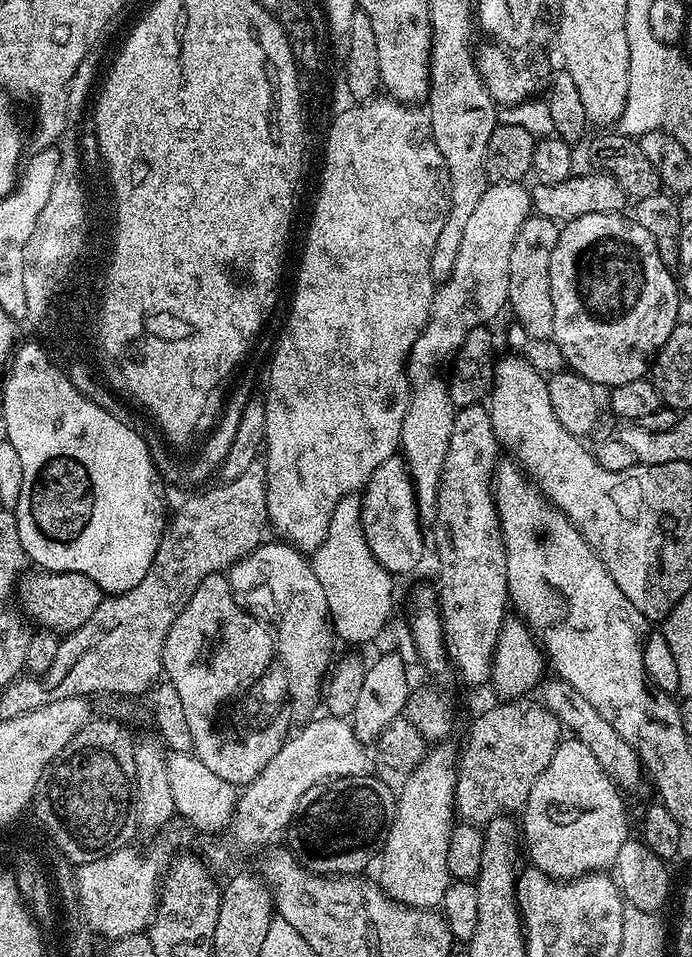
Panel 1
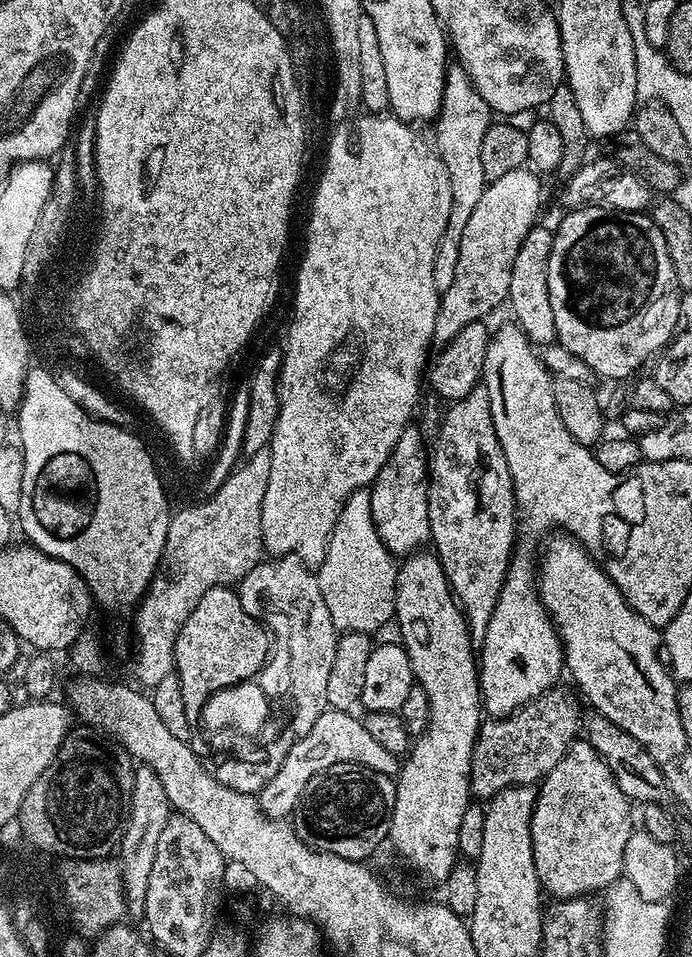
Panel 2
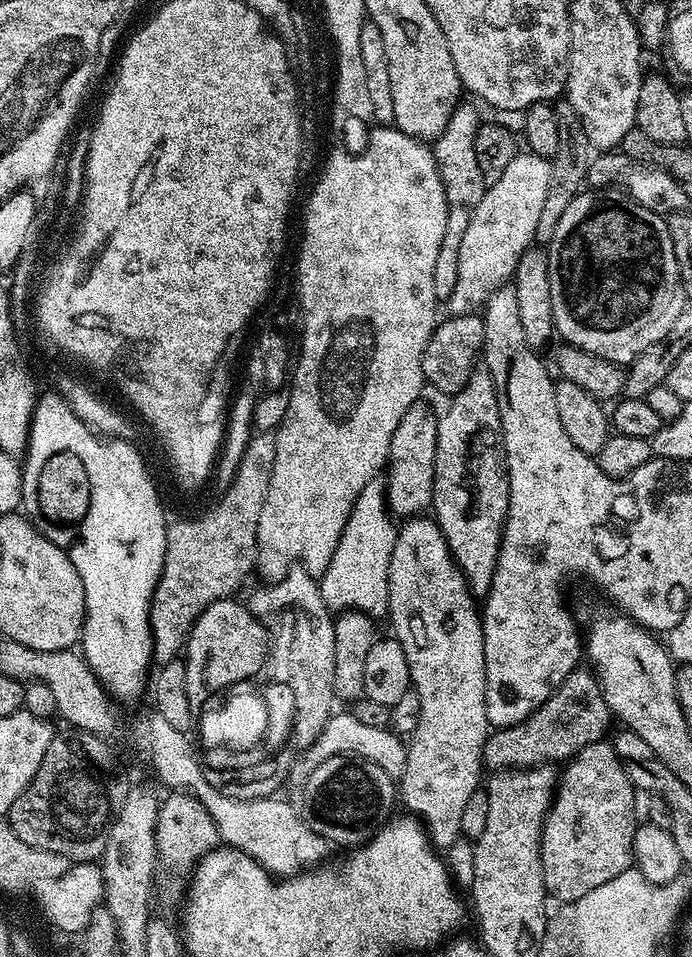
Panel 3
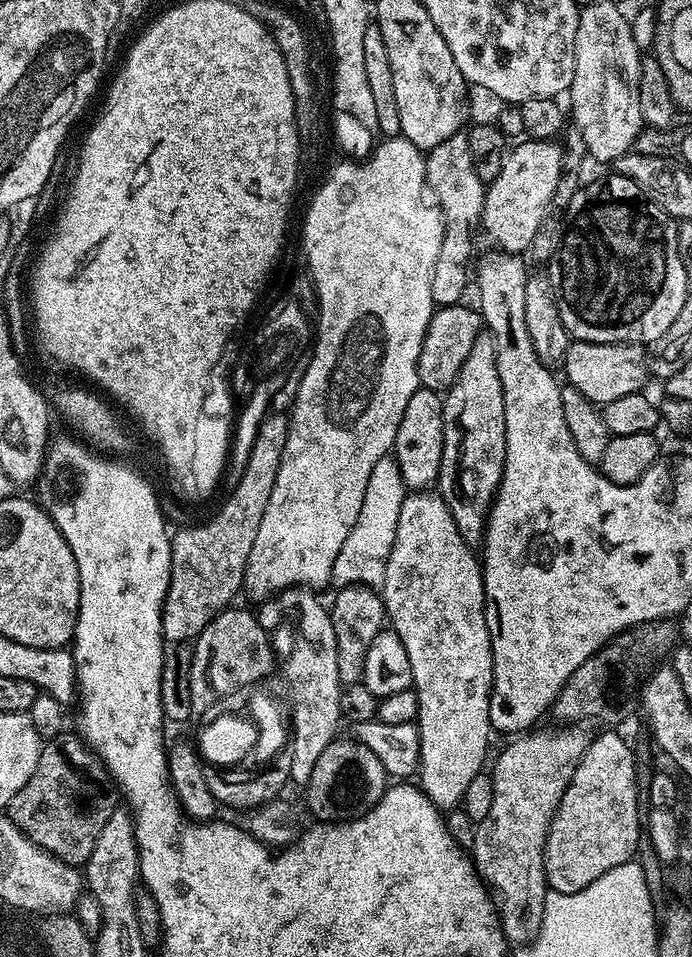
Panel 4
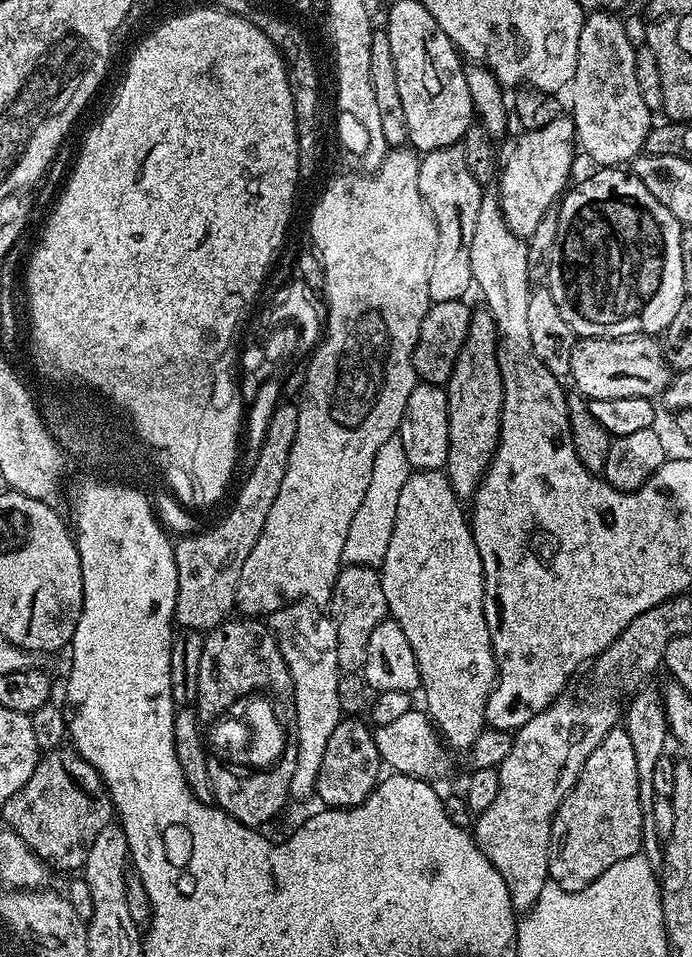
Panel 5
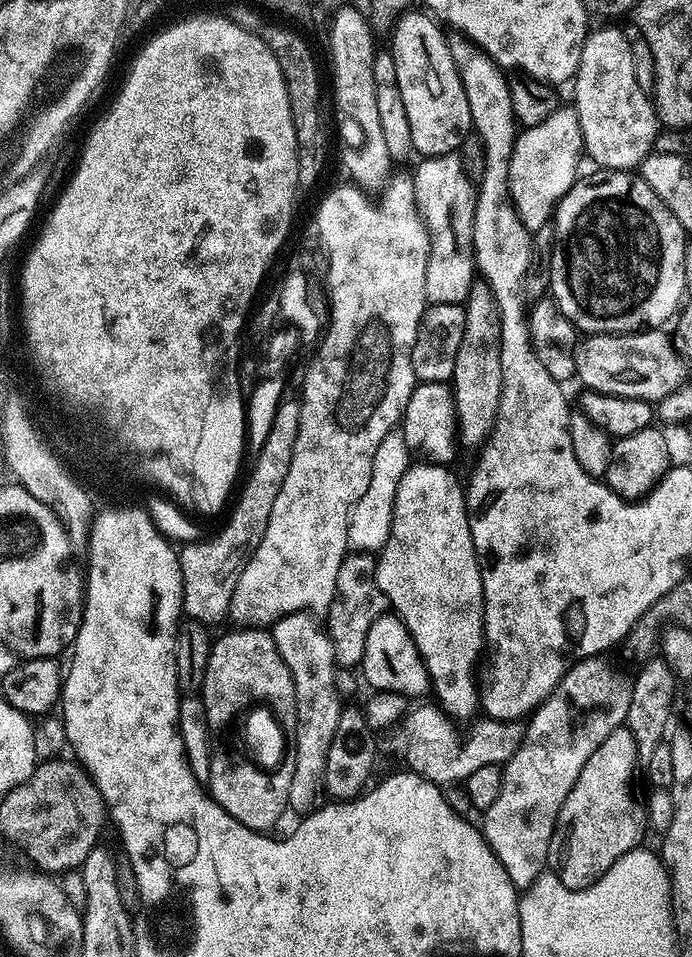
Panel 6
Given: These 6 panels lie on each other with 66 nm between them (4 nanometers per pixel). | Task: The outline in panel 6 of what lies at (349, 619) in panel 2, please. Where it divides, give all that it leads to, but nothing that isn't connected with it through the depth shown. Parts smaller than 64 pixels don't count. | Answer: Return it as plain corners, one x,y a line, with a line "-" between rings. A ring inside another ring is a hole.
395,428
388,431
386,437
382,438
381,445
374,452
374,461
371,462
370,483
367,490
352,508
348,523
348,541
353,549
378,552
388,541
398,484
402,474
411,467
411,464
412,453
406,444
402,430

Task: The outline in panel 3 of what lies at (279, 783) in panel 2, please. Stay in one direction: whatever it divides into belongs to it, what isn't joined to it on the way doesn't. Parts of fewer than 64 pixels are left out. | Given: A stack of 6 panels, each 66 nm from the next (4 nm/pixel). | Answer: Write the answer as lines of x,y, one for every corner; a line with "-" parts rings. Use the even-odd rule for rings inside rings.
337,711
326,722
322,734
318,734
316,741
310,747
303,749
295,757
290,772
293,777
296,775
299,778
305,778
311,774
311,771
316,766
331,756
346,756
351,754
354,757
360,757
376,763
390,777
398,778
404,772
407,753
407,743
401,737
397,736
391,727
379,728
378,726
364,726
347,711

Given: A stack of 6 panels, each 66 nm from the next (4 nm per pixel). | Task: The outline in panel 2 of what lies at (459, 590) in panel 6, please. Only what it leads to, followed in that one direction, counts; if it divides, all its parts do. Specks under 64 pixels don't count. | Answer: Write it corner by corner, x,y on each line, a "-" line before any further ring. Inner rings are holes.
417,550
407,557
399,565
396,573
396,610
394,624
400,627
399,639
402,641
405,650
408,651
410,658
410,666
415,683
426,692
428,701
430,702
430,714
428,715
428,725
426,730
420,736
415,737
414,743
411,745
410,751
407,753
406,759
401,763
398,775
395,777
396,801
393,804
391,824
389,826
388,835
390,844
396,847
396,852
417,872
420,876
425,876
428,880
436,880
442,882
450,874
450,870
455,866
460,847
458,846
458,829
462,827
462,814
466,814
472,796
472,779
470,778
470,766
472,765
472,755
474,754
474,742
480,733
480,725
482,723
482,697
480,694
480,674
478,671
478,656
474,651
474,641
472,633
468,630
468,620
464,616
456,602
456,597
452,594
452,587
448,584
448,579
444,573
444,567
440,564
440,560
436,555
428,550

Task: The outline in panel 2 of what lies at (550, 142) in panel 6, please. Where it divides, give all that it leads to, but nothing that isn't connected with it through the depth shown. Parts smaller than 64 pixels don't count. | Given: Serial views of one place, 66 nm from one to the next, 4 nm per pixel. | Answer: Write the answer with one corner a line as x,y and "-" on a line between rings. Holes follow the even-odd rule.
515,168
510,170
510,174
502,174
502,178
491,181
485,187
482,198
478,198
478,206
474,206
462,230
454,283
440,297
432,335
437,345
449,344
458,330
470,326
470,322
488,318
499,304
507,301
510,270
518,255
518,246
522,246
522,238
526,238
529,230
538,224
540,183
541,177
531,168

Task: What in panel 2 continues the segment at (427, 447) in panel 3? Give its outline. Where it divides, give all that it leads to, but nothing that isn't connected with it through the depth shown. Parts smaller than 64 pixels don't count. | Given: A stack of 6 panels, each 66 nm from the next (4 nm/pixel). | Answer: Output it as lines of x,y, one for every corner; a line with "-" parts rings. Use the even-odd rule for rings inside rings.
409,424
399,435
391,456
383,464
369,489
373,522
383,544
394,556
408,556
431,539
429,530
429,496
427,478
430,460
424,438
414,424

